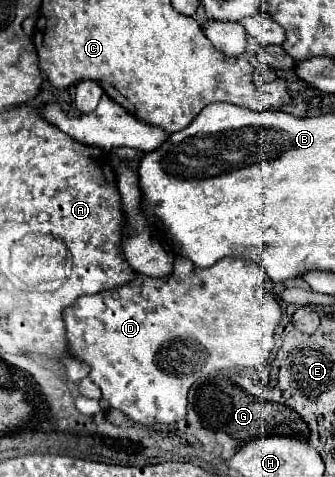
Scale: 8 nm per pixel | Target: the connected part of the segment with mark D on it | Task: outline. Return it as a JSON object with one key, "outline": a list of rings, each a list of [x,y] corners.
{"outline":[[[176,256],[174,260],[174,274],[168,280],[156,280],[156,278],[146,278],[144,274],[138,274],[138,278],[132,284],[114,288],[114,290],[106,290],[106,292],[98,292],[94,296],[82,296],[78,298],[72,306],[68,306],[64,310],[64,322],[66,322],[66,336],[68,336],[68,352],[70,356],[82,358],[84,362],[90,362],[92,370],[90,370],[90,380],[102,390],[102,398],[116,410],[124,412],[132,422],[138,424],[172,424],[178,422],[186,416],[186,396],[190,386],[204,374],[210,374],[214,370],[226,370],[226,368],[252,368],[252,366],[260,366],[270,358],[270,350],[274,346],[274,330],[280,322],[282,316],[282,308],[278,298],[274,296],[274,282],[270,280],[270,276],[266,274],[266,270],[262,270],[262,266],[258,266],[258,262],[246,260],[246,258],[222,258],[218,260],[214,266],[210,268],[202,268],[198,270],[196,266],[192,266],[192,262],[188,258]]]}

